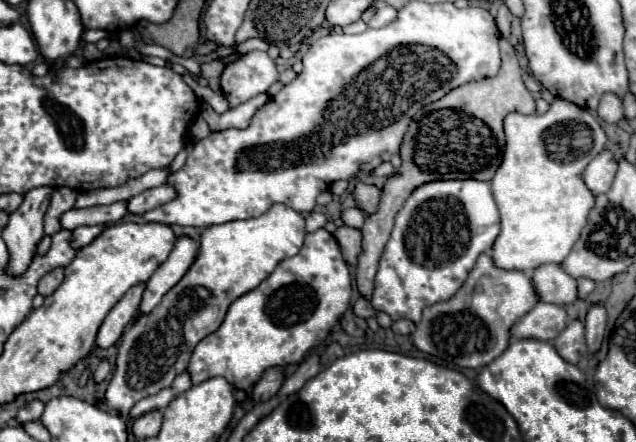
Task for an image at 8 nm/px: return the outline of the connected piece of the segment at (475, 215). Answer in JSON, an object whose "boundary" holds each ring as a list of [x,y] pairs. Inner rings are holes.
{"boundary":[[[476,179],[432,181],[418,187],[396,215],[396,225],[380,257],[372,307],[396,319],[420,323],[424,307],[450,299],[466,281],[480,253],[490,251],[500,233],[500,215],[490,183]]]}

